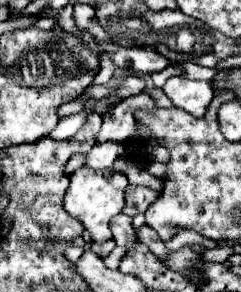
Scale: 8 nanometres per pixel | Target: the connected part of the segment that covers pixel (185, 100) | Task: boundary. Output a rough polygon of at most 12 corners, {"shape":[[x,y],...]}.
{"shape":[[173,76],[163,86],[173,106],[203,118],[213,100],[205,82]]}

